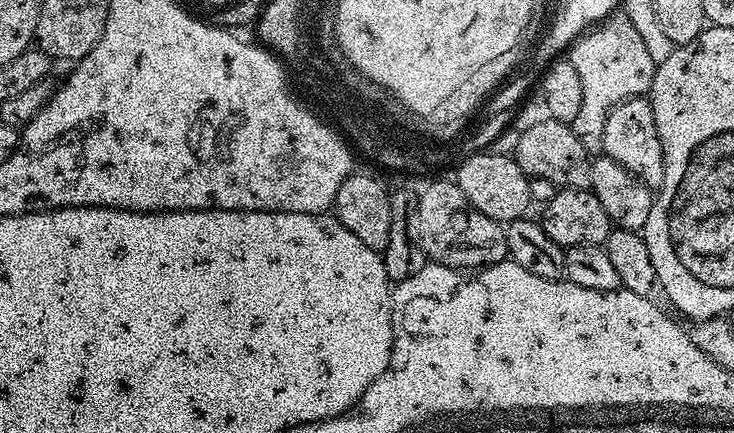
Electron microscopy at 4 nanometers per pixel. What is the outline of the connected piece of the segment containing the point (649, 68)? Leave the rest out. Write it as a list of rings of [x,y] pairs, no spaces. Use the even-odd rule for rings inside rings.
[[[612,14],[607,19],[601,20],[591,30],[577,37],[570,47],[570,59],[574,71],[582,82],[582,107],[578,110],[578,118],[574,118],[570,125],[572,133],[586,146],[590,154],[596,154],[604,147],[602,134],[606,130],[606,118],[614,106],[627,100],[635,100],[652,91],[652,79],[656,73],[657,63],[652,61],[646,45],[634,30],[633,23],[623,14]]]

